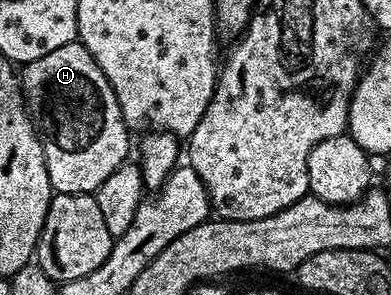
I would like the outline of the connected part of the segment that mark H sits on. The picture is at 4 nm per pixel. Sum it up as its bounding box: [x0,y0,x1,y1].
[21,42,129,194]

